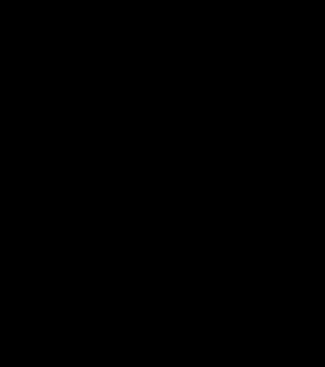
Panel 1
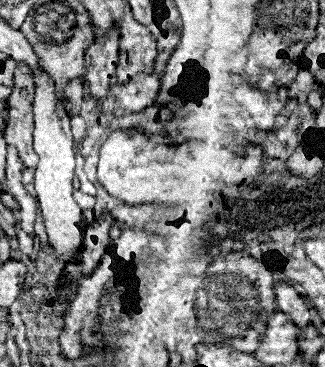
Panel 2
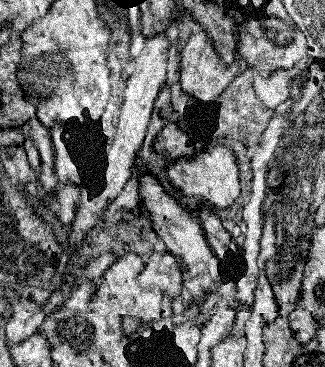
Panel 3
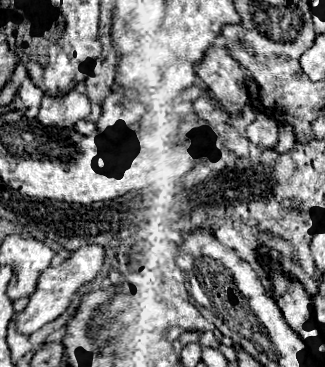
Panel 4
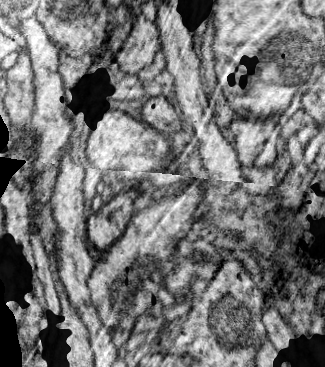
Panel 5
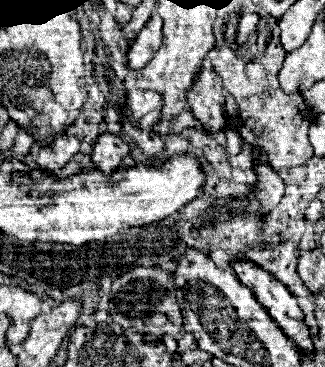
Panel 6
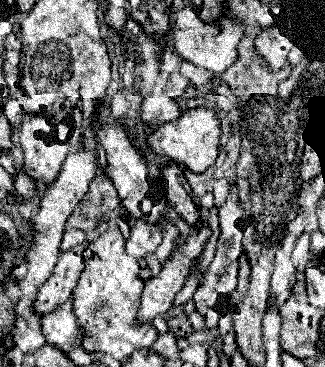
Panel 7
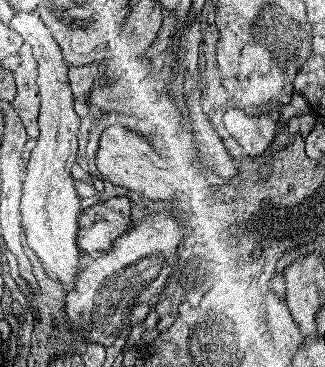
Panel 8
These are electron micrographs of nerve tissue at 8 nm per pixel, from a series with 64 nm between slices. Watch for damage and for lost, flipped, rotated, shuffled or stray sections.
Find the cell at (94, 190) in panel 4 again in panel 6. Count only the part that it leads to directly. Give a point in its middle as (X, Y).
(27, 203)

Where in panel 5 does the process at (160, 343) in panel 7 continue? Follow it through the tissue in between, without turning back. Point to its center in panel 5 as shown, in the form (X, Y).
(134, 346)

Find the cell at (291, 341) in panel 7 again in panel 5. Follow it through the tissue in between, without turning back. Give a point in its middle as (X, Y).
(26, 317)

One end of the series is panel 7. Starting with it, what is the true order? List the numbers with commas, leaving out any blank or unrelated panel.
7, 3, 5, 8, 2, 6, 4

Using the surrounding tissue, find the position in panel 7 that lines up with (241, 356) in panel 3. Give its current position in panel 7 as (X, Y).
(262, 324)

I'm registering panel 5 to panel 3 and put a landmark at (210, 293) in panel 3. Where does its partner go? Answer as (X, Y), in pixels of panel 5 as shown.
(134, 274)

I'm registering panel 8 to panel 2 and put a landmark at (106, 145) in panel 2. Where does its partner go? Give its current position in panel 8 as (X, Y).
(107, 138)

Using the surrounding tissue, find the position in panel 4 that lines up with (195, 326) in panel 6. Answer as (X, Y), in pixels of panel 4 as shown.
(198, 297)

